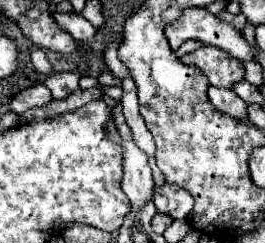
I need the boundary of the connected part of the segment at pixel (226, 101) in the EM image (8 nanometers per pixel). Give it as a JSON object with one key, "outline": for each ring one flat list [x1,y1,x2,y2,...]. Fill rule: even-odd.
{"outline":[[209,88,209,100,219,112,229,114,235,120,247,118,247,104,233,92,233,90,223,90,223,88]]}

